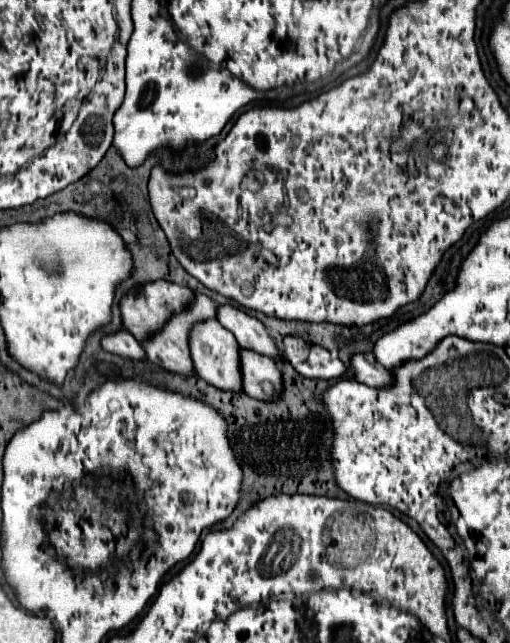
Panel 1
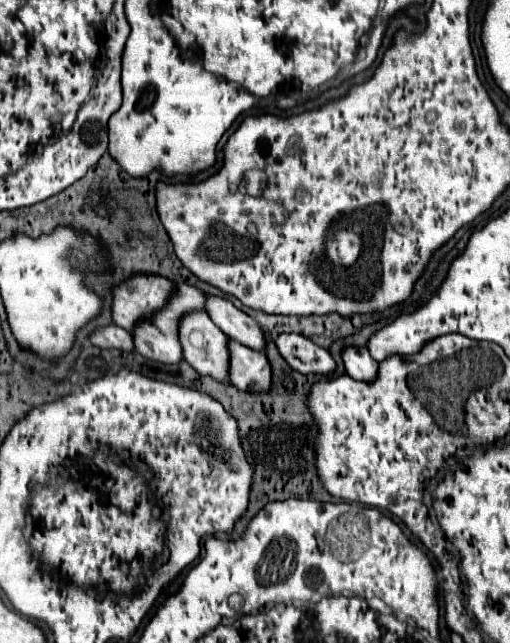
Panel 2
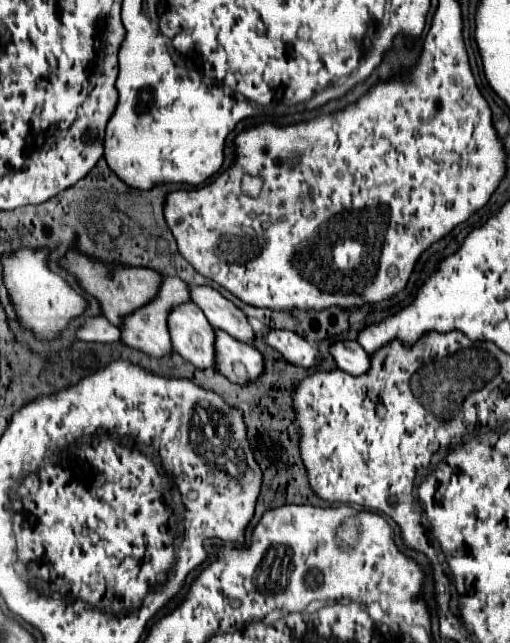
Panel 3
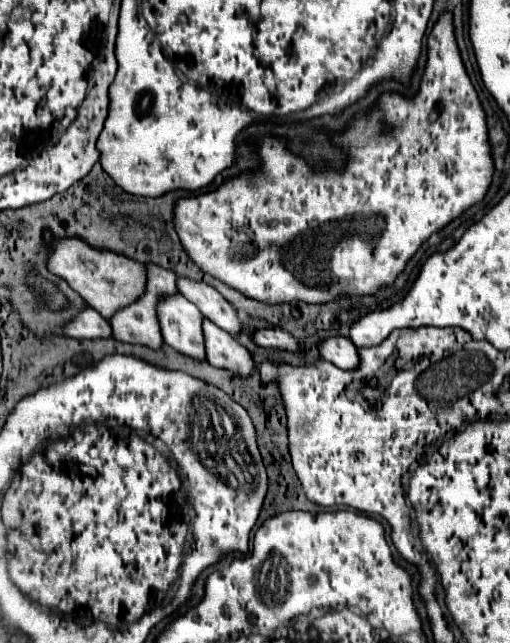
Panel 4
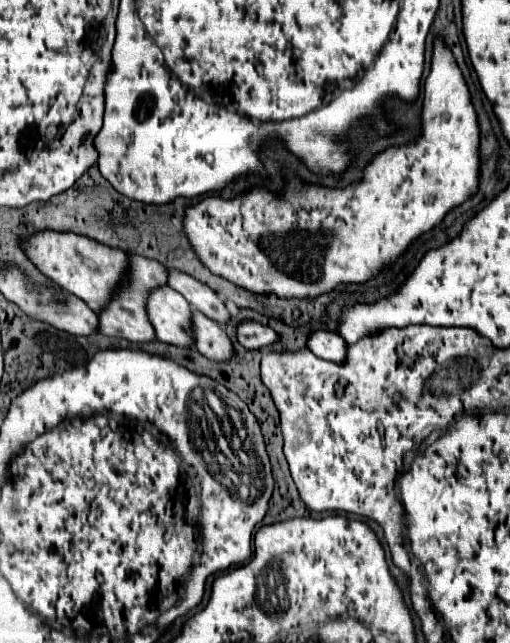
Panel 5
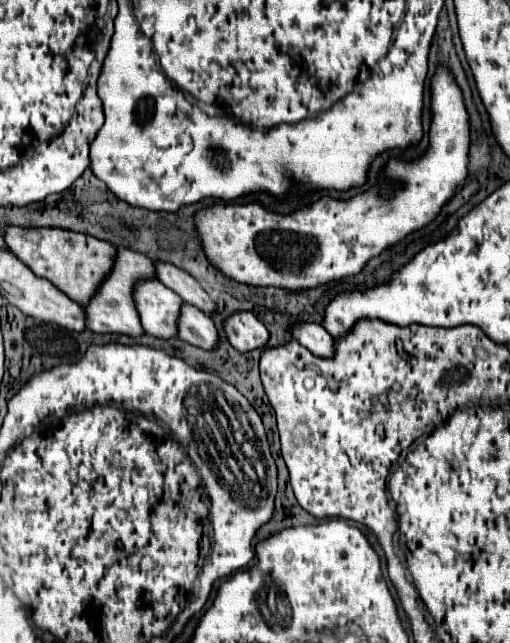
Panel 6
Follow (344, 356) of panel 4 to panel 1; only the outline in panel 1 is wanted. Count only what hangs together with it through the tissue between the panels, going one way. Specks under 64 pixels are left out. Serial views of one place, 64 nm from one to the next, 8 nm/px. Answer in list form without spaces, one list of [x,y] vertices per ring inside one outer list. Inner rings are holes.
[[[370,352],[352,354],[350,370],[354,372],[354,378],[366,386],[378,388],[390,384],[390,372],[384,366],[380,366]]]

